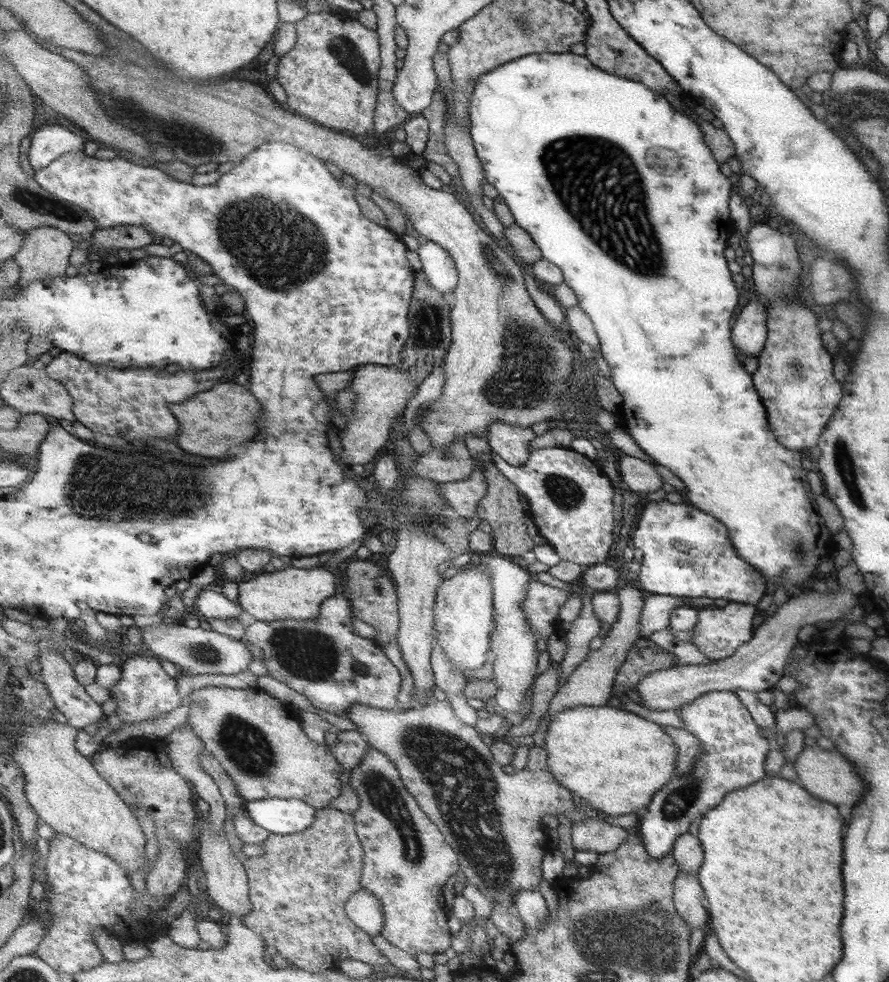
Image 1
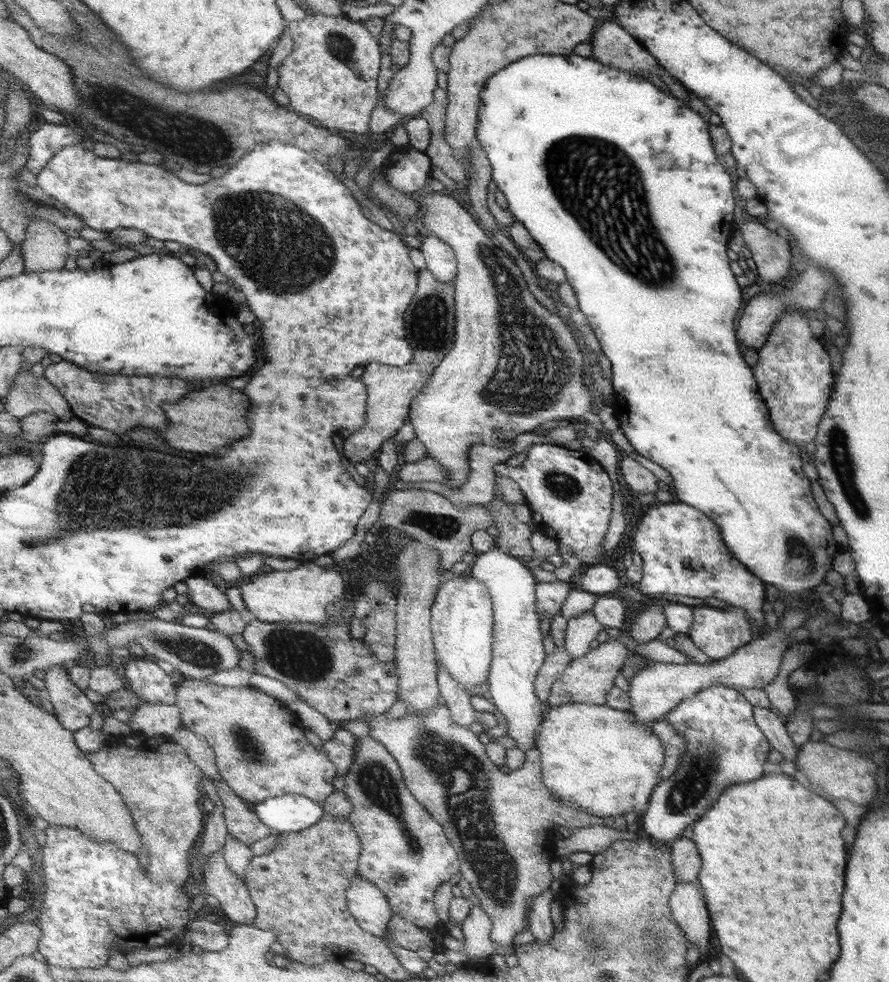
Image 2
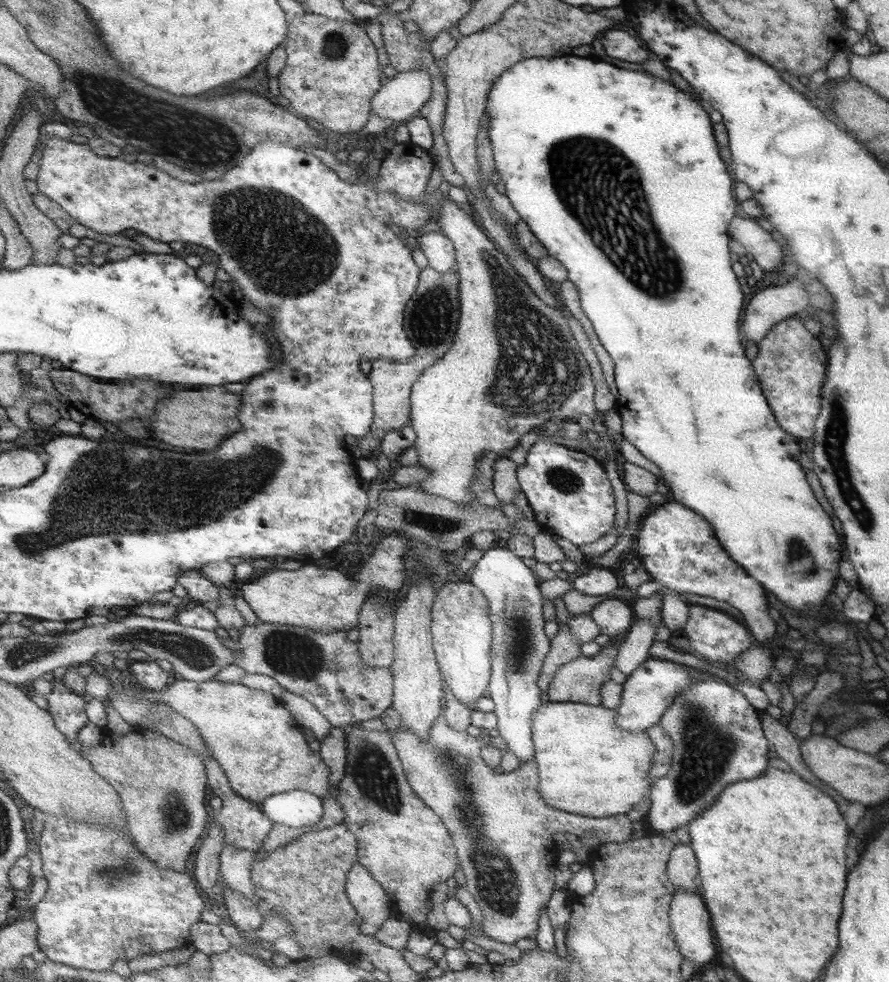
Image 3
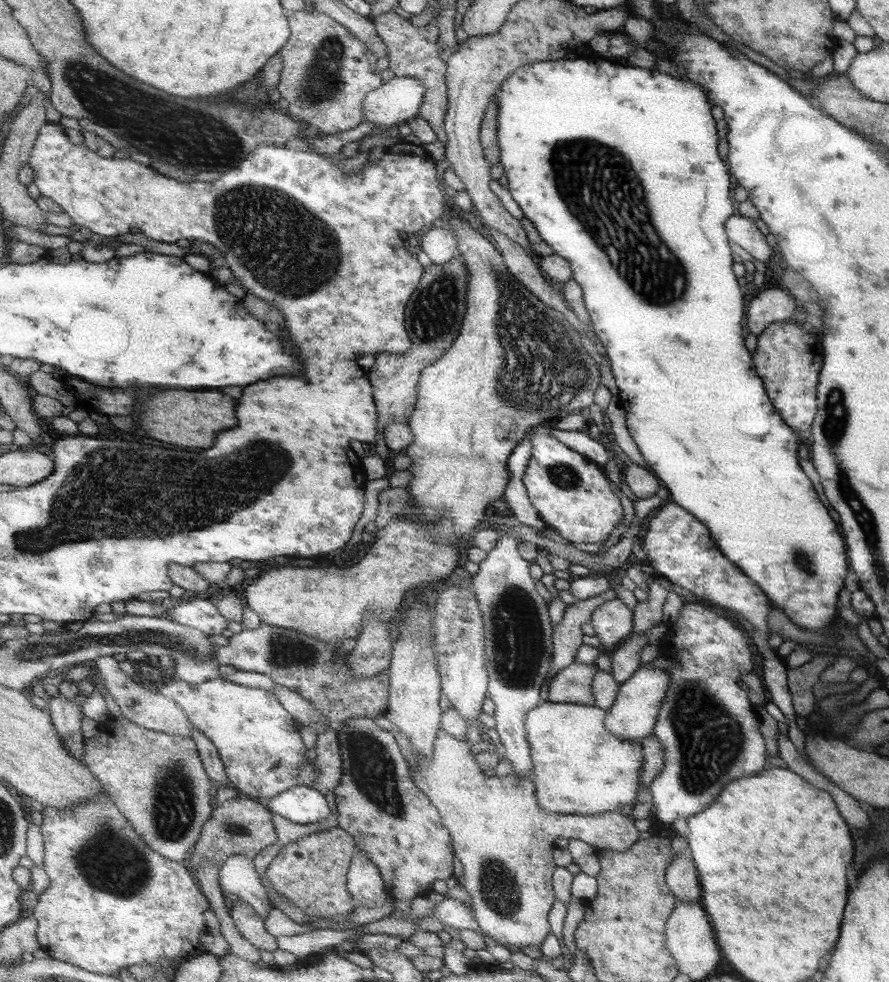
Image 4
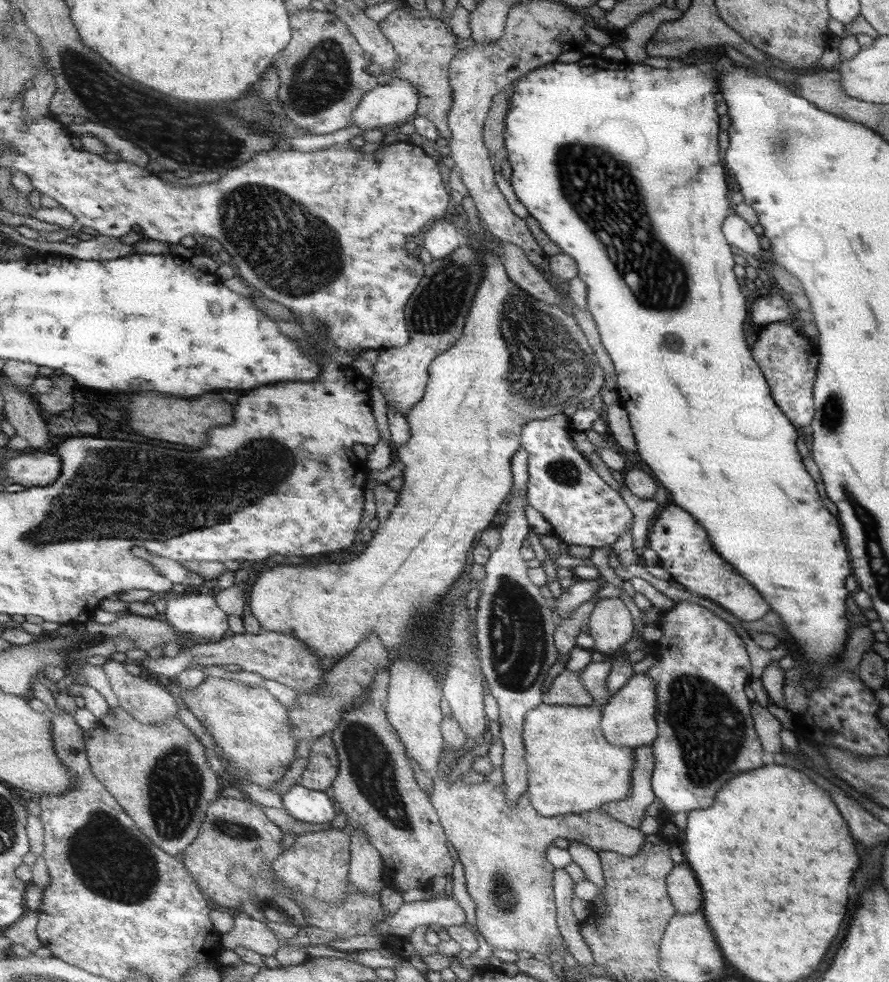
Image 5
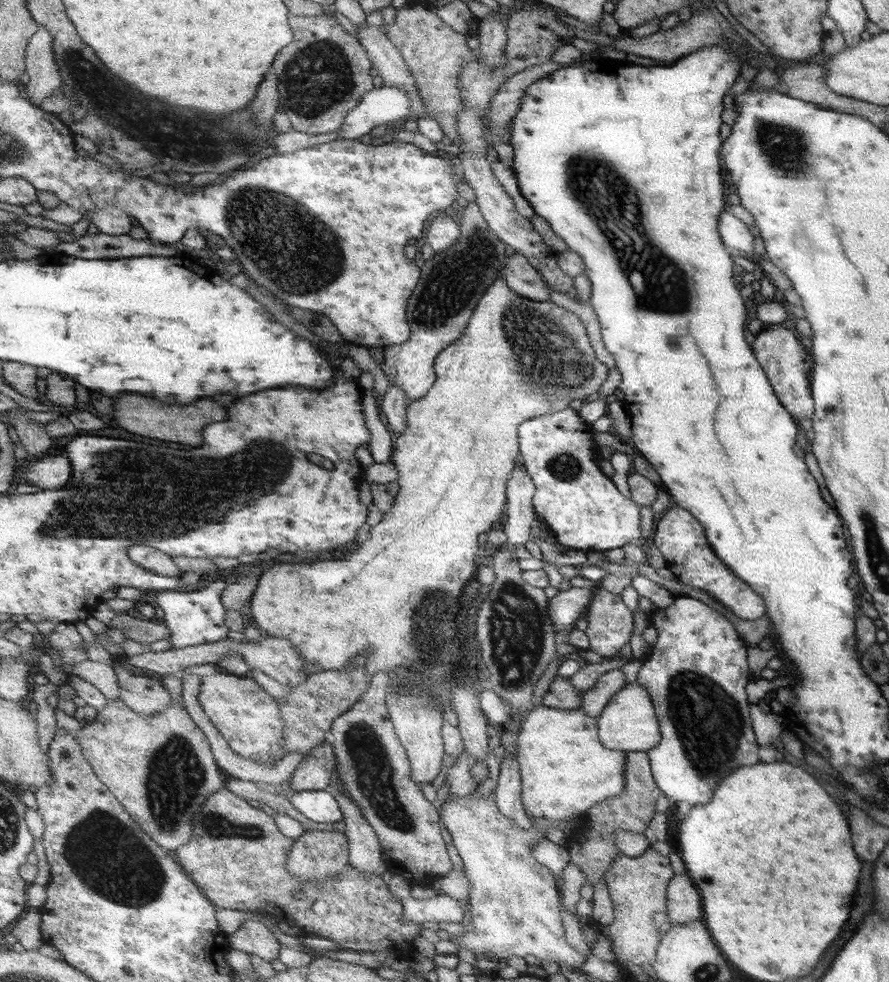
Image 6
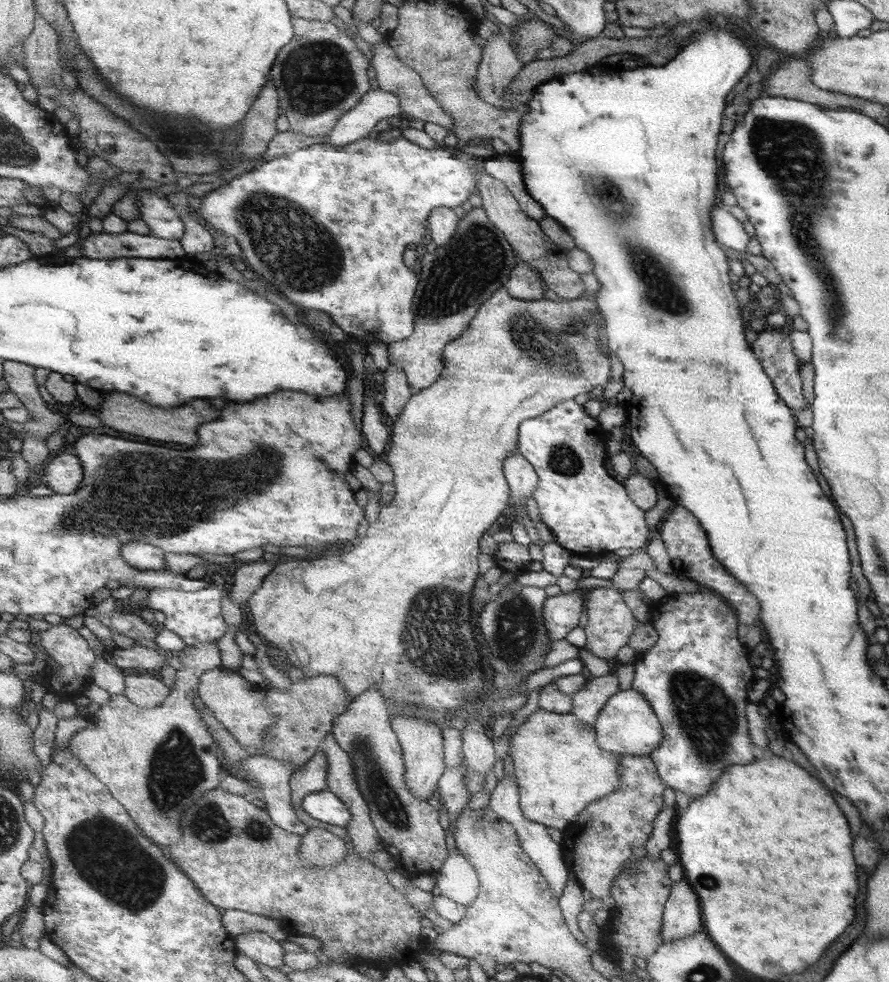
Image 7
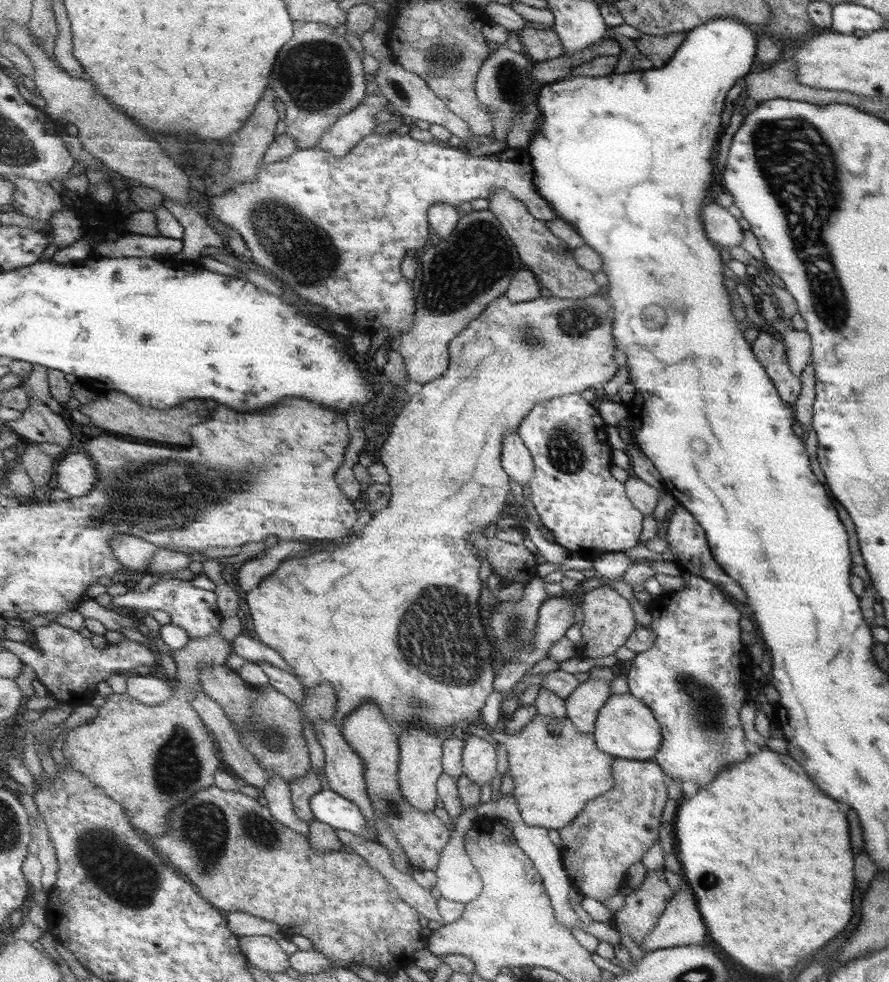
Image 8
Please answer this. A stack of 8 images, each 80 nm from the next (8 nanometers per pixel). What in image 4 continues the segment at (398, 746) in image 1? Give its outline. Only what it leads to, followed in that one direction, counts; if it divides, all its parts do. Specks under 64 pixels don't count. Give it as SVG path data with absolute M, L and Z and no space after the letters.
M441 727L438 730L437 740L434 742L434 753L432 757L428 757L422 752L413 749L416 756L416 762L418 762L415 770L412 770L413 780L415 781L415 784L431 799L435 808L439 809L439 812L444 819L444 824L449 829L456 856L464 868L464 887L469 891L469 894L471 894L473 898L473 914L479 921L481 928L485 933L491 936L491 938L497 940L500 945L509 946L511 944L518 948L520 946L533 946L540 950L541 940L543 940L545 935L550 931L547 923L547 915L551 909L554 899L556 898L555 892L552 888L552 875L553 870L555 870L555 863L552 861L553 842L551 842L551 840L555 840L555 838L574 838L575 840L579 840L585 845L588 845L595 851L612 849L617 850L617 852L623 852L623 850L627 850L631 844L635 844L637 842L638 831L633 827L633 820L629 817L620 815L617 811L602 812L601 814L591 814L587 816L546 811L541 808L541 803L539 803L538 796L536 794L536 779L533 774L529 773L528 775L523 775L521 779L515 774L505 775L503 777L494 776L490 771L485 770L480 765L480 762L476 757L477 754L473 754L473 750L471 750L471 748L473 748L473 746L468 739L459 740L457 737L454 737L450 732L447 732L443 727Z

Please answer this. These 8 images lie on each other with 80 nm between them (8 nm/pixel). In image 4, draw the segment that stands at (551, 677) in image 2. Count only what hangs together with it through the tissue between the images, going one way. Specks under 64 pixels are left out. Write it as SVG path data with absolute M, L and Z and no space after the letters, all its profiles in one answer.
M608 588L605 592L565 607L562 619L552 628L552 653L544 682L549 683L556 672L573 662L584 636L581 624L590 620L591 613L600 604L615 598L615 591Z

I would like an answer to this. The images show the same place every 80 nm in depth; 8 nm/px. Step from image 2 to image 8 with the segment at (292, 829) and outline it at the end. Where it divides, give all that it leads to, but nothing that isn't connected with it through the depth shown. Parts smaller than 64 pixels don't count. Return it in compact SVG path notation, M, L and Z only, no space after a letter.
M327 788L315 794L310 803L316 821L373 841L375 835L368 828L365 815L352 800L347 800L332 788Z

